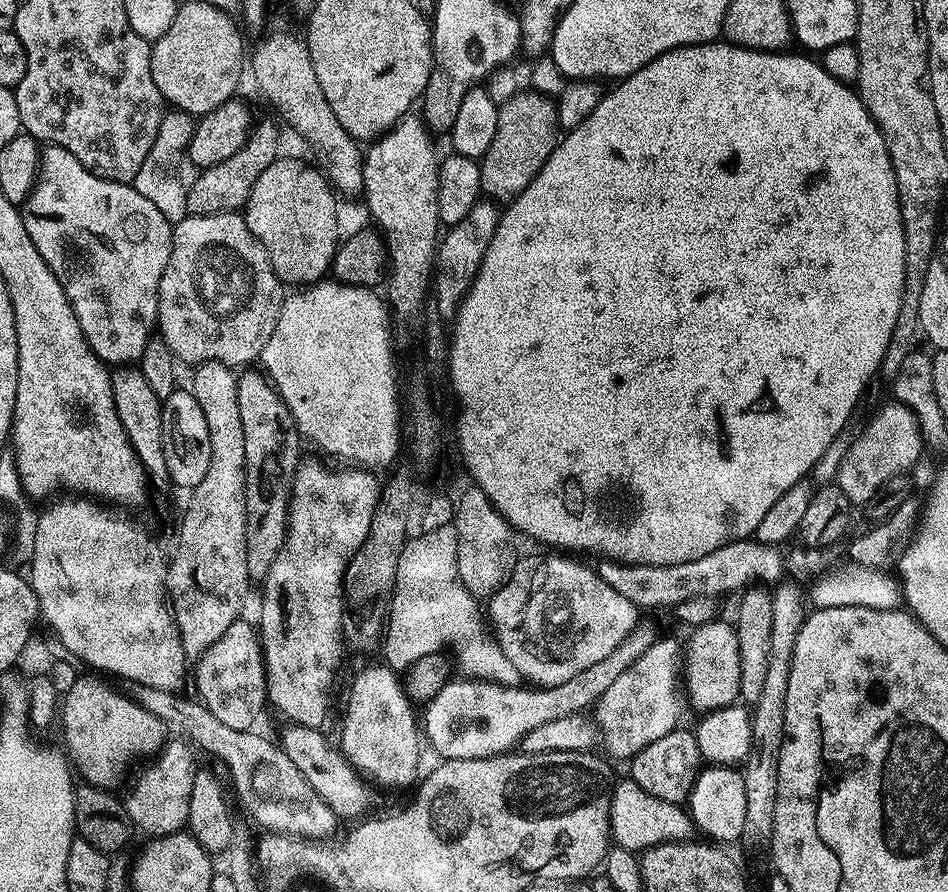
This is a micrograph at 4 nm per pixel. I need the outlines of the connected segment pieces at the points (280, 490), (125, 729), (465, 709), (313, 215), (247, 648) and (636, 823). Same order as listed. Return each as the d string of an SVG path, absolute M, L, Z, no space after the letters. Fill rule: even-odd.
M252 370L241 371L236 382L238 386L238 411L242 417L242 434L246 434L246 570L248 571L249 581L263 582L270 574L270 566L274 565L274 558L278 558L278 554L284 545L284 539L288 536L288 510L292 502L292 478L302 463L302 457L300 457L302 437L296 428L296 423L286 406L286 402L276 393L276 389L272 387L267 375L260 370L257 372L248 371Z
M77 675L74 686L63 693L58 708L58 724L64 727L67 753L72 754L75 769L80 770L83 779L97 786L112 786L128 757L142 752L152 754L164 746L166 729L158 717L131 695L123 696L118 689L99 680L96 677L99 675L88 675L92 676Z
M644 622L602 662L574 674L567 682L555 686L509 686L493 680L477 678L453 678L423 705L422 736L444 760L477 760L508 754L523 741L530 730L538 730L554 718L566 718L575 712L584 712L597 703L600 696L658 639L657 633ZM460 679L460 680L459 680Z
M278 158L258 174L242 215L254 238L268 252L277 277L283 283L296 284L292 286L311 286L329 275L342 240L336 217L338 196L321 169L320 173L304 160L284 159Z
M247 618L235 620L230 626L230 630L226 630L226 634L222 634L222 638L218 638L218 642L214 642L214 646L207 648L201 656L198 657L196 666L196 692L199 703L206 706L206 710L210 710L210 714L214 714L214 718L218 718L218 722L222 722L222 726L230 726L230 730L242 730L243 732L251 732L257 727L256 719L264 712L264 706L268 701L268 676L264 669L264 648L260 645L260 633L257 625L252 624Z
M624 778L616 784L616 789L611 789L608 804L608 825L609 833L613 843L617 847L630 849L635 852L644 851L654 845L665 844L666 841L687 839L693 831L694 825L691 815L678 804L666 802L665 799L654 798L653 795L646 794L642 786L638 786L631 778Z

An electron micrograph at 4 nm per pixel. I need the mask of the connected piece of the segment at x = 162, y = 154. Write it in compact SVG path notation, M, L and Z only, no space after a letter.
M180 109L165 111L162 122L159 123L158 134L151 143L150 153L146 156L142 167L133 180L133 187L142 198L147 198L161 210L163 216L174 226L185 219L190 213L188 210L188 187L185 181L178 180L176 166L185 161L190 138L193 137L195 121L188 112Z

